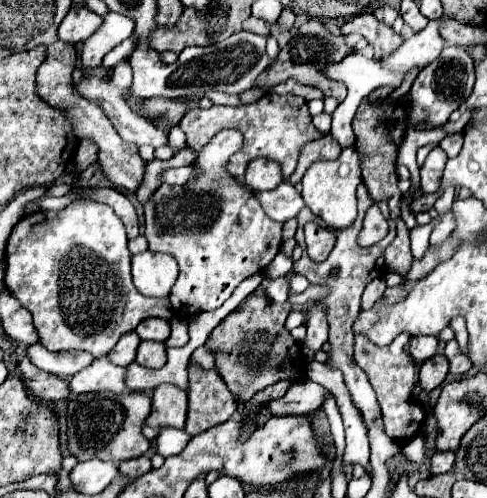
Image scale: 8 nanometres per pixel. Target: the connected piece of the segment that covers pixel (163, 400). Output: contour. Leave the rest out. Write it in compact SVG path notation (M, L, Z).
M159 385L153 391L153 407L147 425L183 429L185 419L187 419L187 393L175 385Z

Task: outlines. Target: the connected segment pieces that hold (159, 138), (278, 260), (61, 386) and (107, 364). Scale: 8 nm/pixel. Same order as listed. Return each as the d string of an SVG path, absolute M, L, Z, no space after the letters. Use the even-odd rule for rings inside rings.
M123 61L123 63L119 63L119 65L113 67L111 79L103 81L103 79L97 79L97 77L85 77L81 83L77 83L75 89L77 89L81 95L87 95L87 99L91 99L93 103L97 103L99 107L103 107L103 111L105 111L107 117L111 119L113 127L117 129L117 133L119 133L127 143L131 143L131 141L133 141L135 145L147 145L147 143L149 143L151 147L169 145L169 139L167 139L165 131L163 131L161 127L157 127L155 123L151 123L149 119L145 119L145 117L137 115L135 111L131 111L129 105L127 105L127 101L123 99L123 95L129 91L127 87L131 87L131 79L133 79L131 67L129 67L127 61Z
M279 252L266 267L266 276L269 279L276 279L277 277L286 275L292 268L292 257L286 256L283 252Z
M27 357L19 363L19 369L23 371L23 379L27 387L33 391L33 395L41 399L51 399L51 401L69 397L69 387L65 379L59 379L57 375L37 369Z
M107 357L95 359L87 369L79 371L69 379L71 393L81 395L81 393L98 393L110 391L111 393L123 393L127 387L123 383L123 377L127 375L125 367L119 367L111 363Z

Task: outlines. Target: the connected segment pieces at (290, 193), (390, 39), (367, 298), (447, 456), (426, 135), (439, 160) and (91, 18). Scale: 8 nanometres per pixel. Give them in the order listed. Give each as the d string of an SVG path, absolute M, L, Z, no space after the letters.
M283 181L279 187L271 191L253 191L253 195L259 199L265 213L279 223L285 223L291 217L297 217L297 213L305 205L301 193L287 181Z
M363 13L363 15L349 19L347 23L341 25L341 33L343 35L349 35L349 33L363 35L373 45L377 59L391 55L391 51L397 51L399 43L403 43L401 35L397 35L389 25L377 21L371 13Z
M377 277L373 279L365 291L363 291L363 297L361 297L361 309L371 309L375 305L375 301L385 293L387 285L385 285L385 279L383 277Z
M437 451L433 457L431 457L431 473L433 475L439 475L439 473L445 473L453 467L455 463L455 453L451 451Z
M407 129L403 141L401 141L401 147L399 147L399 155L397 155L397 163L403 163L409 167L411 171L411 183L417 183L419 179L419 165L415 163L415 153L419 147L431 143L431 141L441 141L443 137L447 135L447 131L437 131L437 129L431 129L431 131L413 131L413 129Z
M435 147L427 155L427 159L421 167L421 191L423 193L437 193L439 191L445 163L447 163L447 155L441 147Z
M73 5L59 25L59 39L65 43L83 43L101 25L101 17L85 5Z

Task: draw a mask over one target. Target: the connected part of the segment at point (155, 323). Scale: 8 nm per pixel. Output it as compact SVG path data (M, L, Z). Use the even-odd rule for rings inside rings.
M147 319L141 321L135 329L143 341L167 341L169 339L169 321L165 319Z

